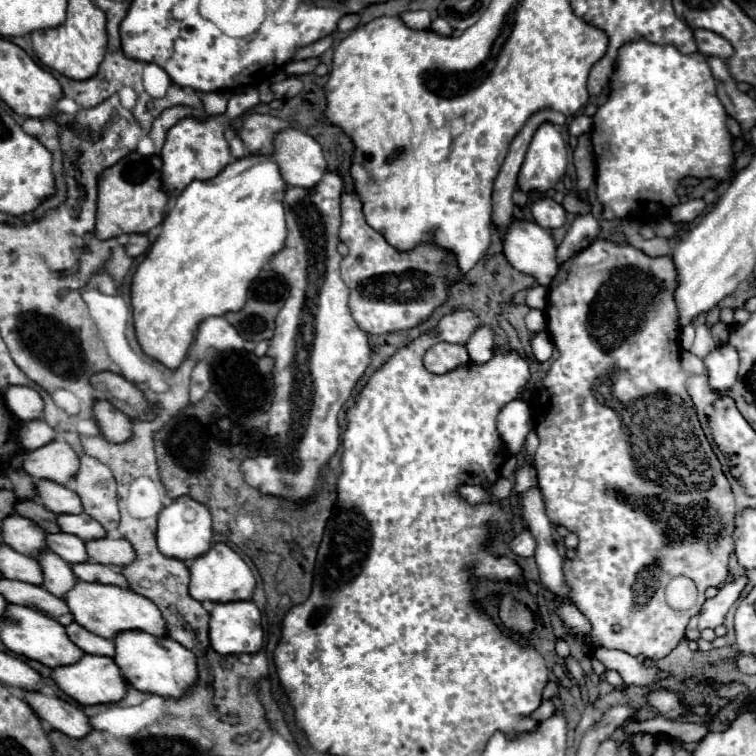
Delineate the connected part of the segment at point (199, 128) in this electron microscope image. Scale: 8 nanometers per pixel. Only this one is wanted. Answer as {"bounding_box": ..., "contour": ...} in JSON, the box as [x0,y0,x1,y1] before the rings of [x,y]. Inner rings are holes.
{"bounding_box":[161,89,259,193],"contour":[[[247,89],[243,93],[233,93],[229,97],[229,107],[223,117],[209,117],[207,121],[199,121],[197,117],[185,117],[177,127],[173,127],[167,135],[167,141],[161,149],[163,169],[161,169],[161,189],[165,193],[181,193],[195,179],[213,179],[217,177],[233,159],[229,153],[229,143],[223,133],[231,119],[243,115],[251,107],[259,103],[257,89]]]}

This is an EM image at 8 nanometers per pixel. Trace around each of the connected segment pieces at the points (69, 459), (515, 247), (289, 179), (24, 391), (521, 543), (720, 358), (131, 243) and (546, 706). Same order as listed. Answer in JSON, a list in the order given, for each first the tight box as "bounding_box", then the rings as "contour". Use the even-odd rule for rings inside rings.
[{"bounding_box":[23,439,79,485],"contour":[[[61,439],[23,453],[23,469],[33,479],[51,479],[65,485],[75,477],[77,467],[79,463],[75,451]]]},{"bounding_box":[501,219,557,287],"contour":[[[513,219],[501,237],[507,261],[521,273],[533,275],[539,285],[549,287],[557,275],[555,243],[547,229],[537,227],[533,221]]]},{"bounding_box":[273,127,327,189],"contour":[[[295,127],[275,133],[273,159],[287,185],[313,189],[327,171],[321,145],[311,135]]]},{"bounding_box":[3,385,43,421],"contour":[[[9,385],[3,391],[3,399],[7,409],[21,421],[25,419],[39,419],[43,413],[43,399],[31,387],[23,385]]]},{"bounding_box":[509,531,537,557],"contour":[[[523,531],[523,533],[517,535],[515,539],[511,539],[511,543],[509,543],[509,549],[511,549],[515,555],[519,555],[519,557],[533,557],[535,547],[537,547],[537,543],[535,543],[535,539],[531,537],[529,531]]]},{"bounding_box":[705,345,739,393],"contour":[[[719,345],[707,357],[705,365],[709,371],[709,383],[717,393],[725,393],[733,387],[739,371],[739,353],[733,345]]]},{"bounding_box":[127,235,149,257],"contour":[[[129,235],[127,239],[127,255],[129,257],[139,257],[141,253],[145,253],[145,249],[149,247],[149,241],[147,241],[147,235]]]},{"bounding_box":[532,700,555,722],"contour":[[[543,700],[541,705],[533,712],[532,718],[541,722],[549,718],[555,712],[555,706],[551,700]]]}]

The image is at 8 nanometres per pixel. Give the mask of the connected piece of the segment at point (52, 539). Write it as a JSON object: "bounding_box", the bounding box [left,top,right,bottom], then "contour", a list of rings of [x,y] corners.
{"bounding_box":[45,533,89,563],"contour":[[[53,533],[45,537],[47,549],[57,553],[61,559],[65,559],[67,563],[85,563],[89,561],[87,551],[85,551],[85,543],[69,533]]]}

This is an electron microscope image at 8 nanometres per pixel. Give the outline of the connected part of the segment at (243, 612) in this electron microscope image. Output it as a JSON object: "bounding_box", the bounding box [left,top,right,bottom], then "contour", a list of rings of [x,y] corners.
{"bounding_box":[209,601,261,655],"contour":[[[253,601],[213,603],[209,615],[209,641],[217,653],[239,655],[261,649],[261,613]]]}

